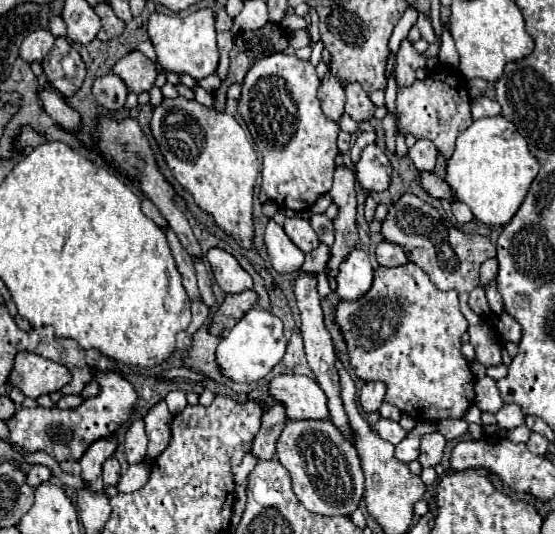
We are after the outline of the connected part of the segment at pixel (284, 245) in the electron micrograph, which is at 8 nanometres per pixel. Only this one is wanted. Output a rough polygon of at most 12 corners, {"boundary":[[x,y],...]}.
{"boundary":[[269,219],[265,245],[277,273],[303,265],[303,251]]}

